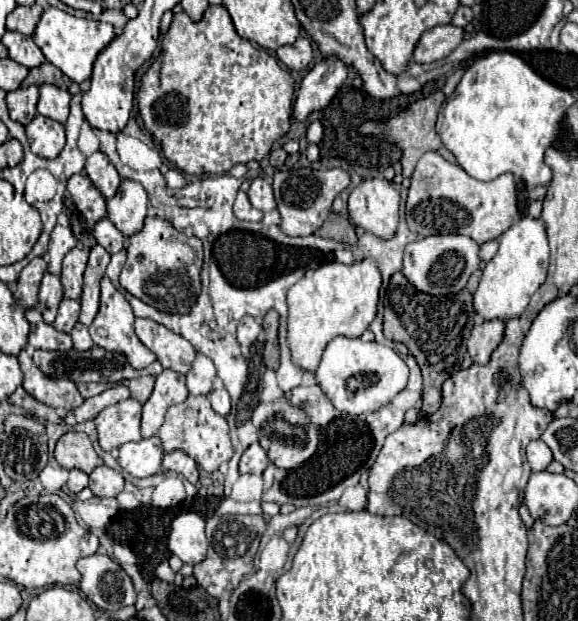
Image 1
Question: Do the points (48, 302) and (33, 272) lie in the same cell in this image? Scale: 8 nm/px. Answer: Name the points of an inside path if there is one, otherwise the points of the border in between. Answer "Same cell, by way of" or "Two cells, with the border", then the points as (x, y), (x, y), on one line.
Two cells, with the border (37, 306), (39, 286), (42, 282), (42, 277), (44, 277), (44, 273), (47, 272)

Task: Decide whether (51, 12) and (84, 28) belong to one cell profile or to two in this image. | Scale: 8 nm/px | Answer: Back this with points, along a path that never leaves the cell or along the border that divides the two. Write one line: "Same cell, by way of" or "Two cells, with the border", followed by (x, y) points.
Same cell, by way of (74, 34)

